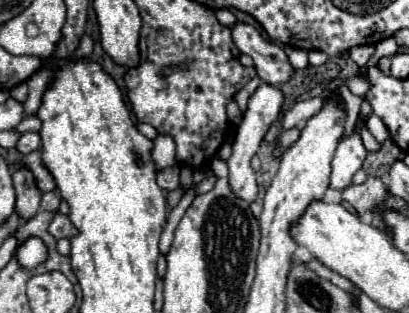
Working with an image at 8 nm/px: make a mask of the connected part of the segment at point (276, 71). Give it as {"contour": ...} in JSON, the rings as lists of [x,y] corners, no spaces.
{"contour":[[[236,23],[232,27],[232,39],[240,49],[240,53],[250,55],[254,59],[258,77],[264,83],[272,87],[280,87],[290,79],[292,67],[284,49],[266,41],[252,25]]]}

